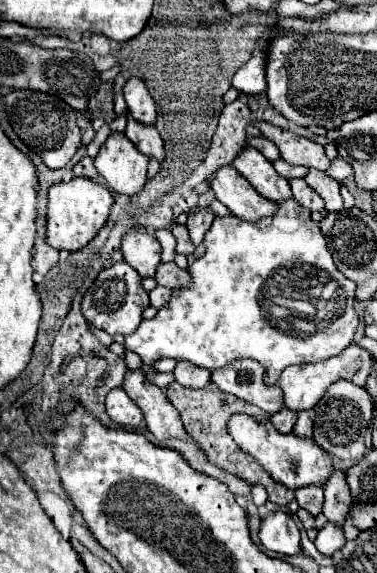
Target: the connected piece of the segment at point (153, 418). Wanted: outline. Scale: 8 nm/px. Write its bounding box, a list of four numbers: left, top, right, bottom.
[122,370,192,440]

